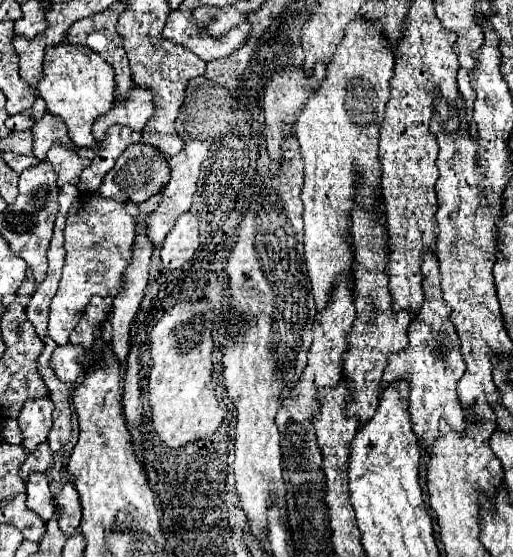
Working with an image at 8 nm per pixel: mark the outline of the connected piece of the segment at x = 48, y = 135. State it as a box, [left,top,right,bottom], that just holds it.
[32,113,78,161]

